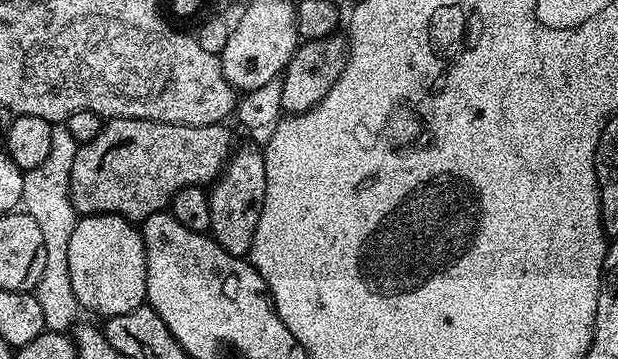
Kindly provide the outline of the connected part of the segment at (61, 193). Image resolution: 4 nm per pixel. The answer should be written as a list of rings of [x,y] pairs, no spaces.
[[[57,124],[50,139],[50,155],[46,155],[46,160],[38,167],[27,170],[22,183],[23,212],[28,213],[34,223],[38,223],[42,231],[42,243],[46,243],[46,268],[43,269],[42,279],[38,279],[38,287],[34,292],[38,304],[42,306],[44,328],[49,333],[68,333],[82,316],[78,295],[74,295],[74,286],[70,283],[68,258],[70,235],[74,235],[78,220],[77,211],[70,199],[70,171],[74,171],[77,148],[67,124]]]

